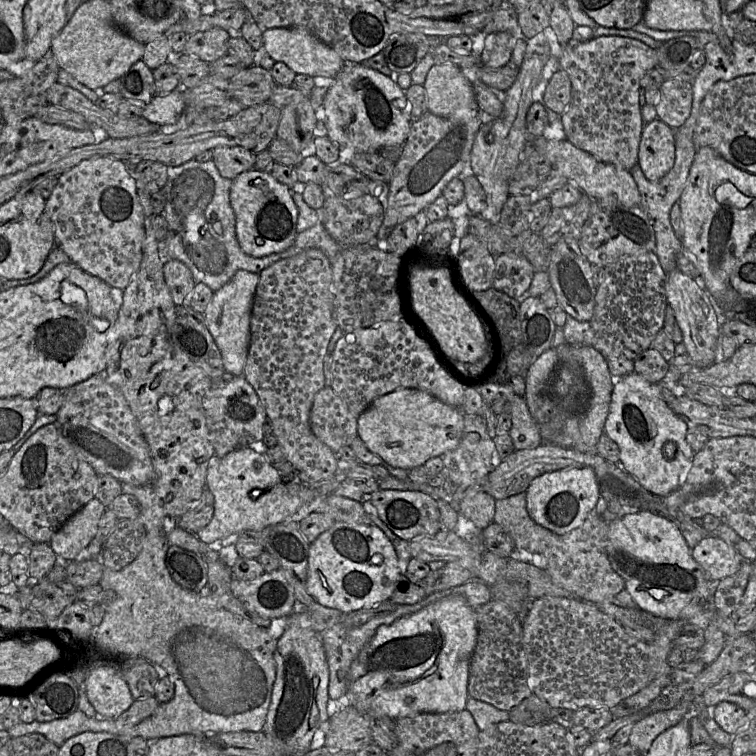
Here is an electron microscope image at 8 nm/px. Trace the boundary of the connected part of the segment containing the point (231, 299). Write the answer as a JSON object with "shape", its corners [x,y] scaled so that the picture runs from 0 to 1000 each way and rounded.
{"shape":[[[316,357],[307,369],[284,385],[270,419],[287,459],[291,463],[296,488],[308,497],[320,497],[331,455],[331,422],[343,362]]]}

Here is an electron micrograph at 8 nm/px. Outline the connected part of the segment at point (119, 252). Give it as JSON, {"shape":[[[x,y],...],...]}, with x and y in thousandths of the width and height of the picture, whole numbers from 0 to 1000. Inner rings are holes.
{"shape":[[[122,210],[83,229],[61,265],[61,279],[70,298],[73,327],[79,328],[93,347],[146,380],[160,384],[168,380],[188,344],[190,284],[180,237],[164,216],[148,210]]]}

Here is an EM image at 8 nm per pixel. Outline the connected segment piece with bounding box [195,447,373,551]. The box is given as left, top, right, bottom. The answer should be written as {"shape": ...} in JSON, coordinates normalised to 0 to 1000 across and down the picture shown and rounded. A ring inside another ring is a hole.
{"shape":[[[319,591],[292,606],[284,602],[279,604],[272,626],[272,646],[283,656],[283,679],[279,689],[266,701],[261,702],[258,708],[267,717],[275,720],[279,726],[288,729],[288,718],[292,713],[308,705],[320,705],[328,701],[341,702],[356,694],[373,692],[376,689],[389,688],[397,690],[397,688],[414,677],[434,680],[442,685],[443,690],[454,689],[472,693],[493,693],[480,667],[467,660],[447,656],[440,652],[430,656],[418,656],[405,640],[382,639],[376,643],[366,620],[354,610],[349,595],[341,591]],[[336,647],[345,649],[345,653],[337,659],[332,655]]]}

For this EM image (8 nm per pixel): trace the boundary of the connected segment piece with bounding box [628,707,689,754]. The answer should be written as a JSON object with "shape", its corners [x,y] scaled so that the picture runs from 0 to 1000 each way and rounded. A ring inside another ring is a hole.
{"shape":[[[894,935],[860,944],[839,959],[831,984],[848,997],[853,997],[858,993],[864,980],[876,968],[893,960],[910,947],[910,935]]]}

